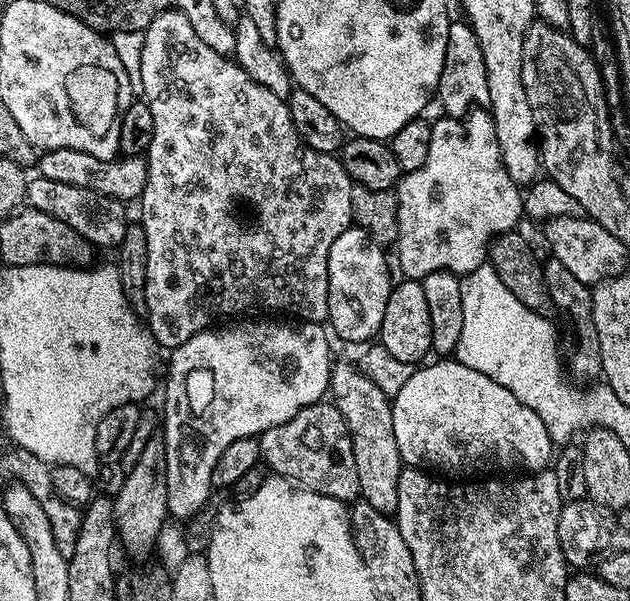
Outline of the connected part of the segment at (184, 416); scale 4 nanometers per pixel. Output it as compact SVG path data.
M260 318L255 322L257 324L238 324L242 322L236 322L233 328L220 328L217 327L215 330L205 330L203 332L199 332L194 338L190 338L184 343L182 346L178 346L177 348L171 349L170 356L172 356L172 361L168 364L168 385L164 388L164 416L162 412L162 435L164 437L164 441L166 442L166 486L168 487L168 516L171 519L176 520L188 520L191 521L193 517L195 517L197 512L205 511L206 505L204 504L208 500L208 492L211 493L213 491L212 486L212 475L214 474L214 466L218 466L218 458L222 458L222 450L226 450L226 446L230 446L230 442L238 442L238 438L256 438L259 437L260 433L265 432L266 430L270 430L274 426L282 426L282 422L290 422L290 418L294 418L294 414L298 414L302 411L306 406L310 406L311 404L321 403L325 399L326 392L324 392L320 388L316 388L316 384L312 381L312 376L321 376L324 379L324 382L331 381L332 379L332 366L334 363L333 357L330 358L324 352L319 352L319 348L324 348L328 344L328 336L329 333L325 331L323 332L323 327L320 324L310 324L307 322L288 322L292 324L279 324L279 319L276 318Z

